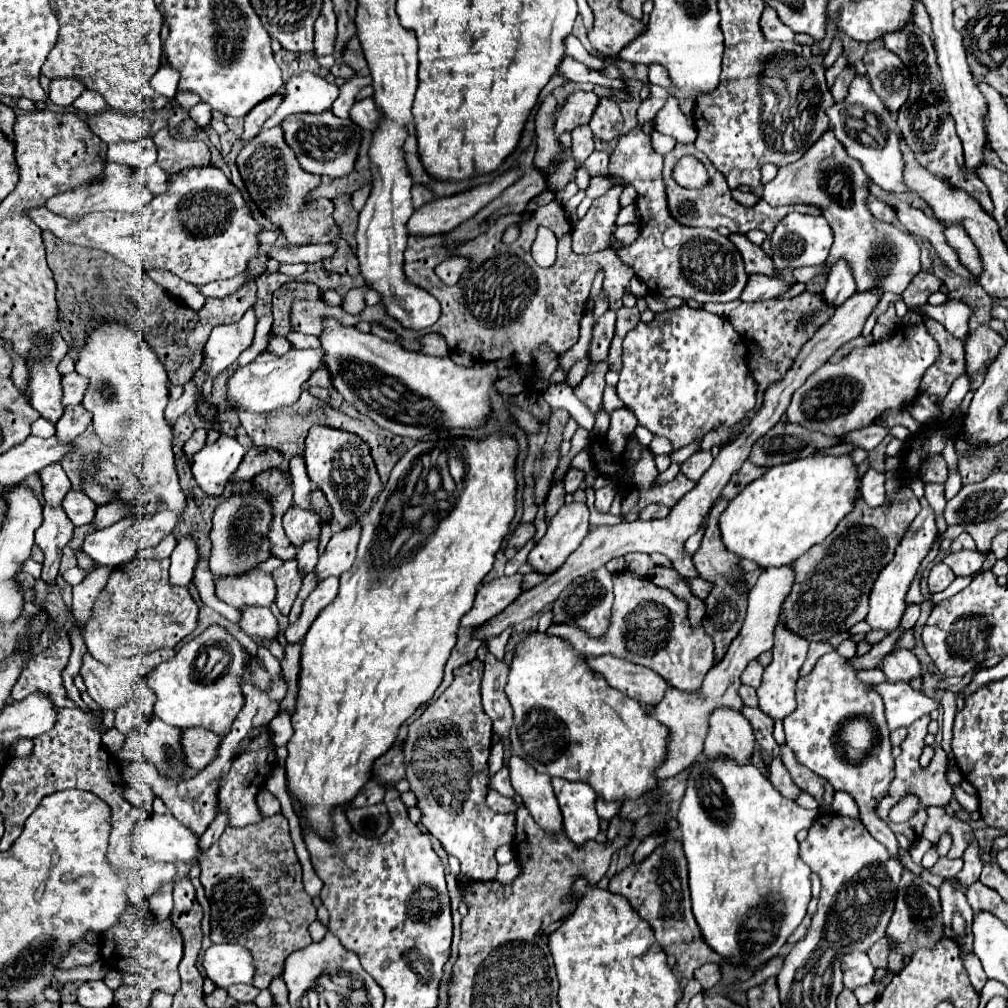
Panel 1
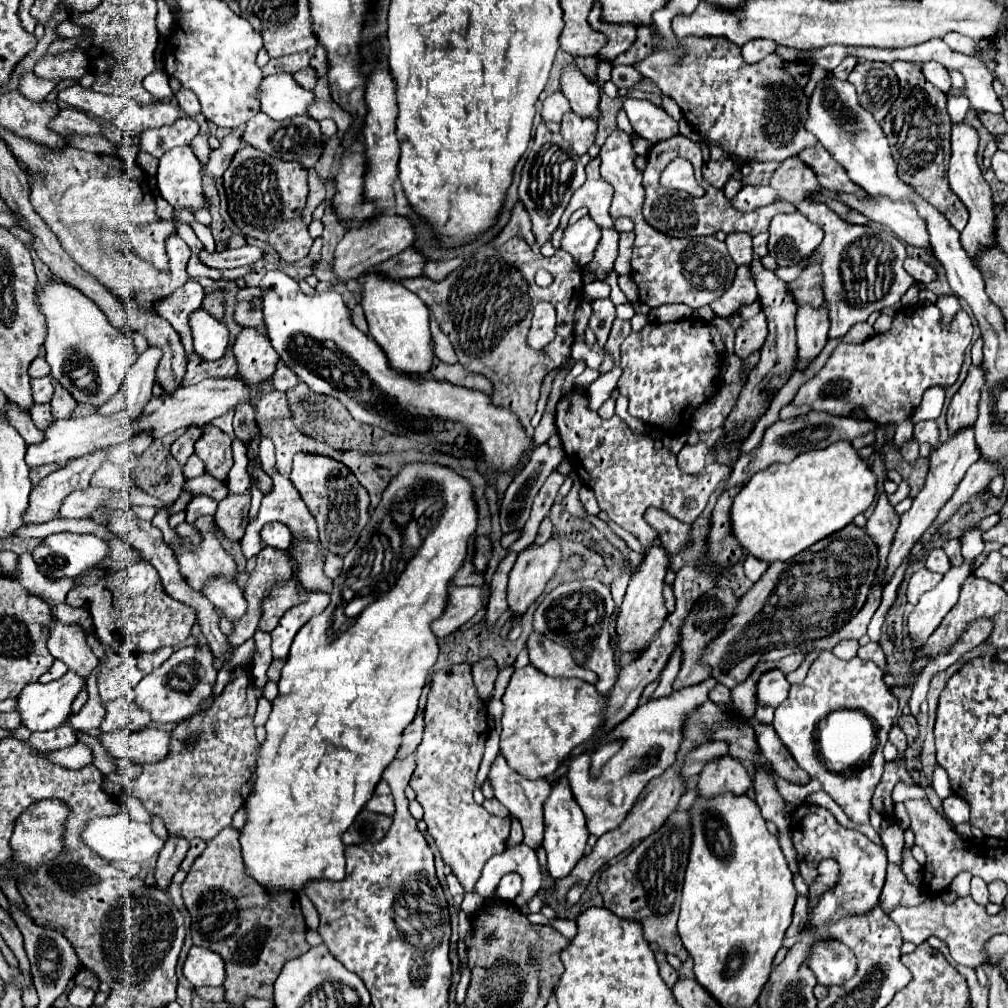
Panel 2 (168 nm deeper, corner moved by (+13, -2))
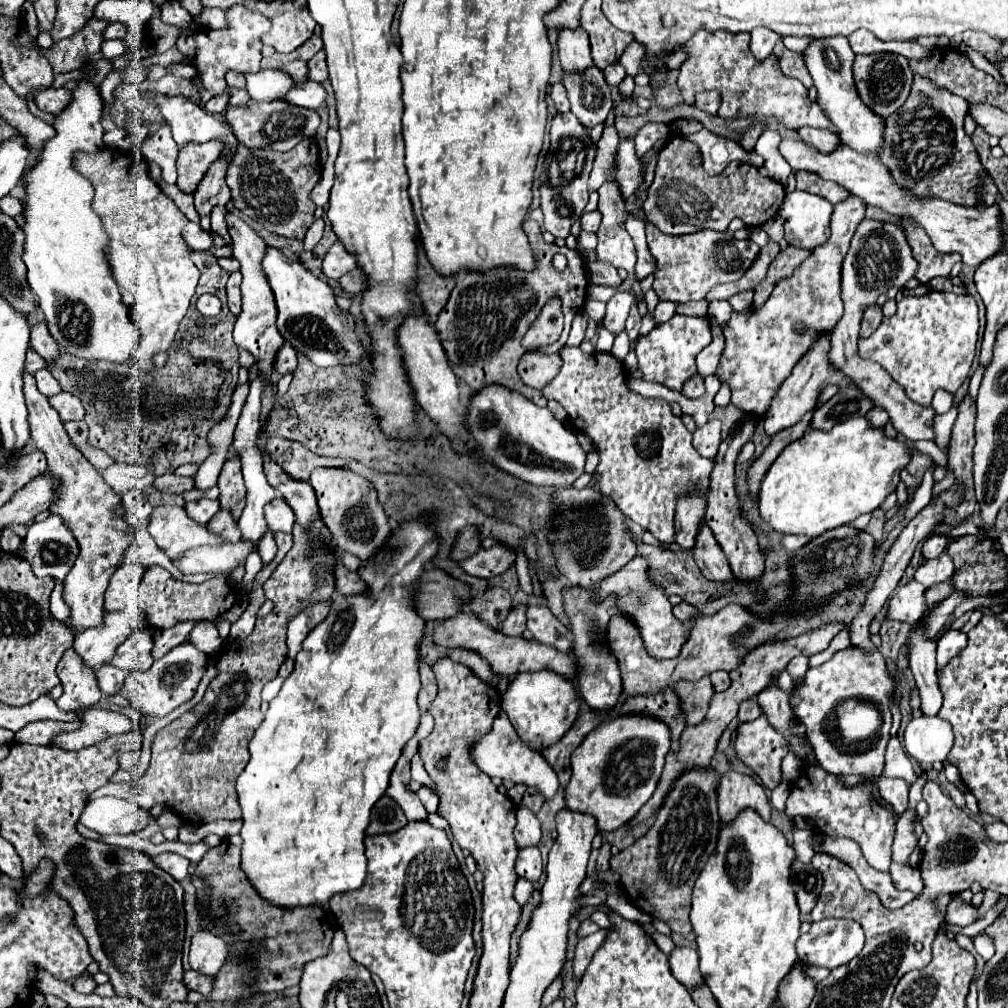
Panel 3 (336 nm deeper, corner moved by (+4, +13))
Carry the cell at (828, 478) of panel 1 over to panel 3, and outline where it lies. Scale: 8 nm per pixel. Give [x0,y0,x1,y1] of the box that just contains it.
[758,417,910,537]

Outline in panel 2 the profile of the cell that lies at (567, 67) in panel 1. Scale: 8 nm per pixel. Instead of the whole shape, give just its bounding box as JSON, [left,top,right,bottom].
[625,98,679,144]

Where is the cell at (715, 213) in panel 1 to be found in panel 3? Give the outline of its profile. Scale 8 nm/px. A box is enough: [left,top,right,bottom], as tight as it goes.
[644,133,786,235]

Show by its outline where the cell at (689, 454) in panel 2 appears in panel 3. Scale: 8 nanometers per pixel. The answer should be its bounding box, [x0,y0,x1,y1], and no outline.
[694,421,720,459]

